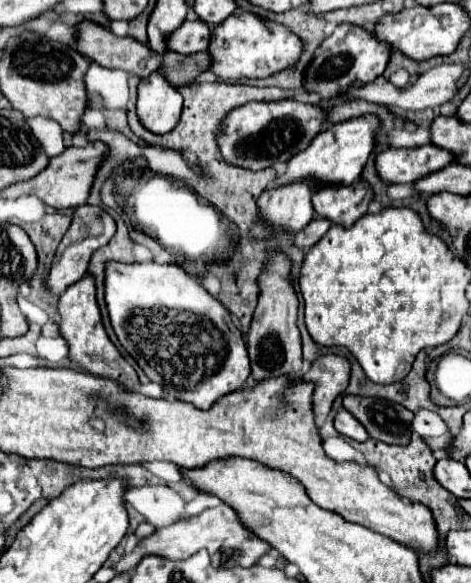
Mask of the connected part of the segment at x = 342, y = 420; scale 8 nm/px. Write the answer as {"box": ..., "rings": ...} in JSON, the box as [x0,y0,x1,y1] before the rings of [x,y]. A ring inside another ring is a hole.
{"box":[335,409,369,441],"rings":[[[339,409],[339,413],[335,415],[335,429],[345,435],[351,437],[355,441],[367,441],[369,433],[365,433],[365,427],[345,409]]]}

